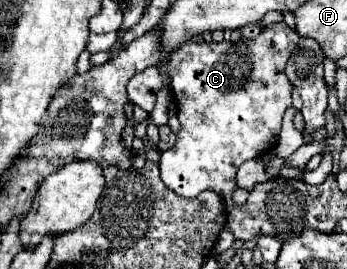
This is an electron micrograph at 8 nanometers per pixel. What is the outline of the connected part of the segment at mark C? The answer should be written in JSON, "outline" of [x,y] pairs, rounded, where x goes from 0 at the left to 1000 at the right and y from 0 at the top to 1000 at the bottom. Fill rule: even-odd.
{"outline":[[[821,82],[787,89],[769,112],[758,112],[741,141],[706,149],[695,141],[689,156],[533,156],[522,178],[499,186],[487,208],[487,290],[493,290],[493,327],[499,357],[516,401],[516,454],[522,454],[522,491],[510,498],[510,528],[493,558],[464,565],[458,625],[464,625],[464,669],[470,684],[499,706],[504,721],[527,736],[562,736],[568,721],[591,706],[625,714],[654,781],[677,766],[666,743],[671,706],[677,706],[677,647],[683,625],[729,595],[741,580],[769,572],[781,550],[798,543],[787,528],[804,506],[810,483],[810,446],[821,409],[839,394],[839,305],[821,283],[821,238],[850,186],[862,156],[862,134],[844,104],[833,104]]]}

